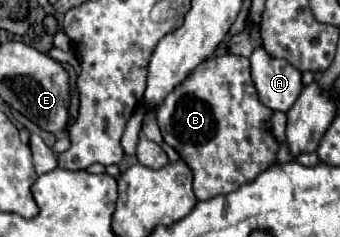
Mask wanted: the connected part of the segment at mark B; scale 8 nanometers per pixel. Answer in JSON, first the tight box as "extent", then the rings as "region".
{"extent":[156,54,278,200],"region":[[[222,54],[202,62],[172,94],[166,96],[156,112],[156,120],[164,142],[172,146],[178,156],[188,164],[194,176],[194,194],[198,200],[210,200],[220,194],[230,194],[242,184],[254,180],[258,172],[264,172],[276,162],[278,142],[272,138],[272,110],[266,108],[256,94],[250,76],[250,62],[244,56]]]}

